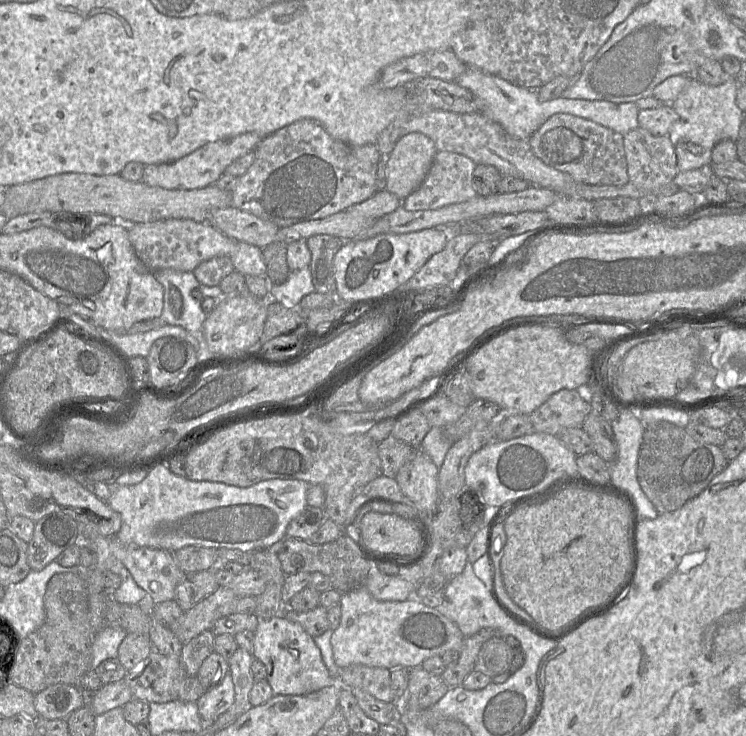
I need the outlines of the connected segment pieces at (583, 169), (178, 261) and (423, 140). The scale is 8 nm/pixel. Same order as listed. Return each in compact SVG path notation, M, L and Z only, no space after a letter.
M555 113L529 138L532 152L546 165L586 185L625 185L629 180L623 135L588 119Z
M165 219L130 224L128 231L137 257L151 272L163 269L193 272L204 261L216 256L229 256L236 243L211 223L193 220Z
M425 134L403 136L387 157L386 190L403 201L422 184L436 153L435 143Z

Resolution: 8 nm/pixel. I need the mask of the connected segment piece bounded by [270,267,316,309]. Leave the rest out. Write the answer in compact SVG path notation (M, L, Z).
M309 267L290 271L287 280L281 284L273 284L270 298L282 303L285 307L299 309L302 298L315 292Z

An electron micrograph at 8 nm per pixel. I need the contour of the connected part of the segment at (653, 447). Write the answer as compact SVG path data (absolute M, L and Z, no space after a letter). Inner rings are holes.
M658 421L643 424L637 478L659 515L677 511L699 495L729 462L720 446L698 442L684 428L673 423Z

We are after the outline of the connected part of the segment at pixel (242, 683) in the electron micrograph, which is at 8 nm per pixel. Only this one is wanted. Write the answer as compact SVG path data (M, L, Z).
M239 647L233 656L227 660L229 674L232 677L235 689L235 701L232 710L237 715L241 715L252 708L249 694L255 683L251 672L253 659L251 653Z

